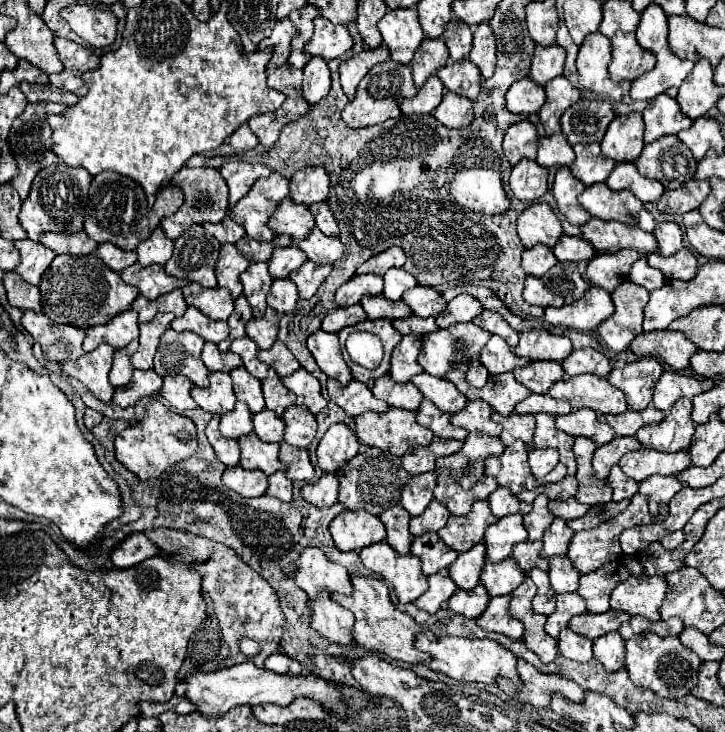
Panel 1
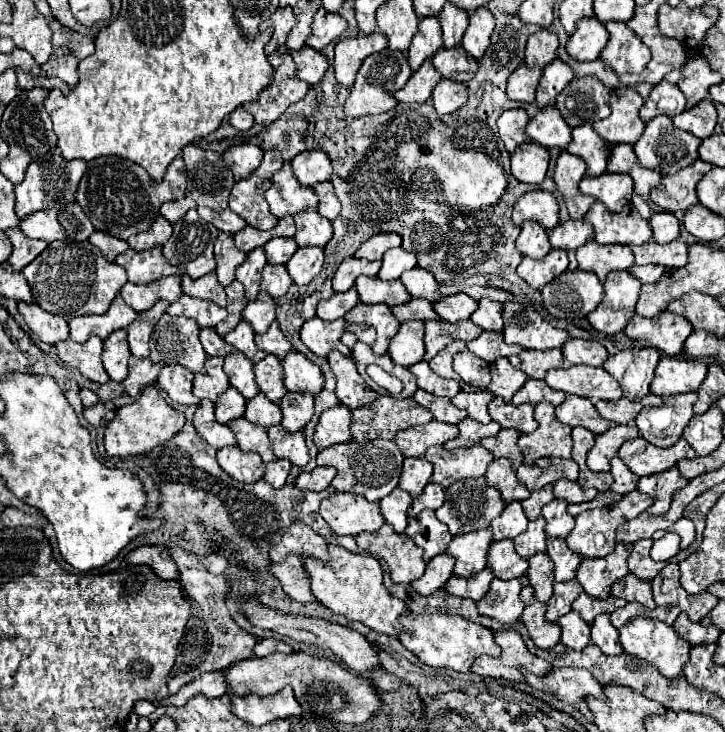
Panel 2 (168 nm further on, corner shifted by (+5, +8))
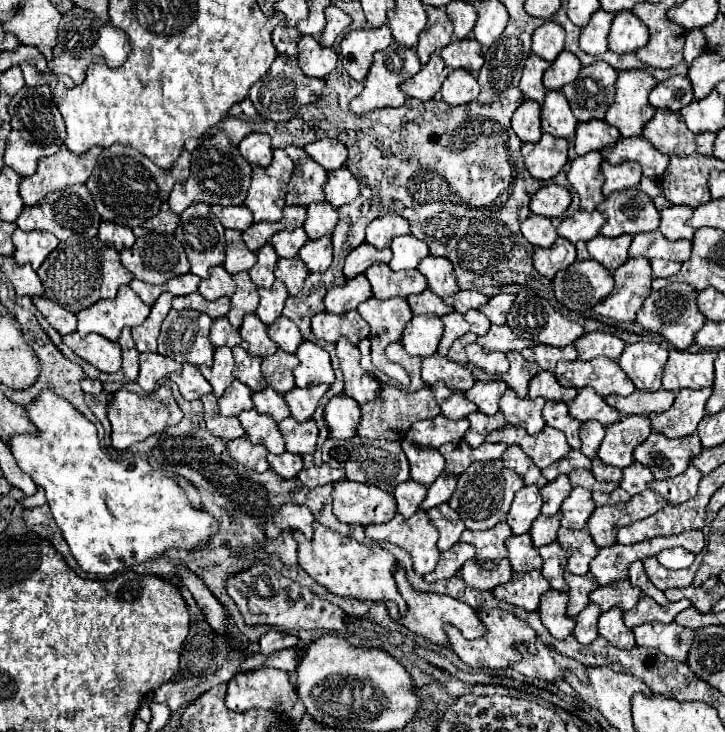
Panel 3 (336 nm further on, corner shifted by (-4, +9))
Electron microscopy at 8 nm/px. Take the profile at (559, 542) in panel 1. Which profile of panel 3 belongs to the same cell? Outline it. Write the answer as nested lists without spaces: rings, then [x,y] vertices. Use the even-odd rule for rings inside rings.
[[[576,487],[562,503],[562,527],[568,529],[584,529],[588,517],[596,509],[592,501],[592,493],[588,489]]]

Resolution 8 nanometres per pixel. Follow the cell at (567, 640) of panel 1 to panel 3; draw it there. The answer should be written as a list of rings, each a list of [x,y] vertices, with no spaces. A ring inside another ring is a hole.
[[[590,603],[586,609],[582,609],[576,617],[576,629],[574,629],[574,637],[588,645],[598,637],[598,617],[600,617],[600,607],[596,603]]]

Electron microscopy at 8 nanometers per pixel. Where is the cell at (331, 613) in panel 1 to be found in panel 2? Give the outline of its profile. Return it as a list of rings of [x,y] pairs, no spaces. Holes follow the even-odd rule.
[[[289,554],[283,562],[269,562],[271,574],[281,582],[285,594],[289,594],[293,600],[307,604],[313,602],[315,596],[311,594],[309,588],[309,578],[307,572],[301,566],[301,558],[297,554]]]

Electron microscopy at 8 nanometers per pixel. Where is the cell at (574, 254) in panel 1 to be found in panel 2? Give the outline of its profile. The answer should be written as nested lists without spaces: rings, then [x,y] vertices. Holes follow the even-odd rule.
[[[583,218],[567,220],[563,224],[557,224],[549,234],[551,246],[553,248],[563,248],[563,250],[577,250],[579,246],[583,246],[591,238],[593,238],[591,224],[585,222]]]

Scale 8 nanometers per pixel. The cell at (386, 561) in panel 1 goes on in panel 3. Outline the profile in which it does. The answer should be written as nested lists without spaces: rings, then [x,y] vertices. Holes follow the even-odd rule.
[[[416,511],[414,517],[404,519],[400,513],[396,513],[388,523],[382,525],[368,525],[366,535],[372,541],[390,541],[404,551],[410,553],[414,561],[414,571],[418,575],[430,573],[440,557],[440,551],[436,549],[438,531],[430,523],[428,515],[424,511]]]

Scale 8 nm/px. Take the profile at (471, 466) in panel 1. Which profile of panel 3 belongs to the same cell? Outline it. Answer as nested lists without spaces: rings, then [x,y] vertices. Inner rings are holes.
[[[476,411],[476,413],[468,415],[468,421],[470,421],[470,429],[464,435],[464,441],[470,447],[480,447],[490,431],[502,429],[506,425],[506,419],[504,419],[504,415],[500,411],[496,415],[484,415],[484,413]]]

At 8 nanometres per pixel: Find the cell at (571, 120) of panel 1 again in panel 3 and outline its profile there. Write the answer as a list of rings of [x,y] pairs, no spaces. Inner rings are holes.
[[[596,61],[588,67],[582,67],[576,81],[562,87],[572,113],[580,123],[602,119],[616,95],[616,77],[618,73],[604,61]]]

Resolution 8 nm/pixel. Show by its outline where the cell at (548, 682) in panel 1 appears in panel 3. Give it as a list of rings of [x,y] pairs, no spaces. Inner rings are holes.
[[[494,609],[494,611],[478,611],[478,617],[482,619],[482,623],[484,623],[486,629],[488,629],[488,633],[486,633],[482,639],[472,639],[472,641],[468,641],[468,639],[464,639],[464,637],[460,635],[460,631],[454,629],[452,625],[446,627],[446,633],[448,633],[450,641],[452,641],[452,649],[456,651],[456,655],[458,655],[466,665],[470,665],[470,667],[474,667],[474,669],[484,669],[484,667],[490,667],[490,669],[510,669],[512,663],[520,661],[520,651],[518,651],[516,647],[518,647],[518,645],[524,645],[526,649],[532,649],[532,645],[536,643],[536,633],[534,633],[534,629],[532,629],[528,623],[520,621],[518,617],[514,617],[512,613],[508,613],[508,611],[504,611],[504,609],[500,609],[500,611],[498,611],[498,609]]]

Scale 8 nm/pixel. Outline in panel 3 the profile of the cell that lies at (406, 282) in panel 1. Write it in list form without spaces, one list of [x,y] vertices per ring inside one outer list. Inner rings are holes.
[[[412,235],[396,237],[392,241],[392,271],[404,271],[404,269],[416,269],[418,263],[428,255],[428,245]]]

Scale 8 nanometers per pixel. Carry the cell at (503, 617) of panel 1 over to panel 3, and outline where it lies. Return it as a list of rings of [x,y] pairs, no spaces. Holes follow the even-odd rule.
[[[526,571],[526,573],[514,573],[508,583],[498,585],[492,593],[500,601],[522,607],[526,611],[536,611],[540,597],[548,589],[550,589],[550,585],[542,577],[540,571]]]

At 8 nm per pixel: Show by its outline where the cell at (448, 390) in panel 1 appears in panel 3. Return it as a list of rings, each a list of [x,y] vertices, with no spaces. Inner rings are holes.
[[[438,353],[422,359],[422,381],[426,385],[444,381],[448,385],[448,389],[452,389],[454,393],[464,393],[474,385],[472,371],[468,367],[452,363]]]

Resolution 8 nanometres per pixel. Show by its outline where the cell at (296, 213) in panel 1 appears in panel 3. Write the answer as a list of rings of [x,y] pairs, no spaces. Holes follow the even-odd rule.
[[[286,147],[288,157],[294,161],[294,173],[288,183],[286,203],[288,205],[310,205],[324,201],[324,181],[326,171],[316,165],[300,147]]]

